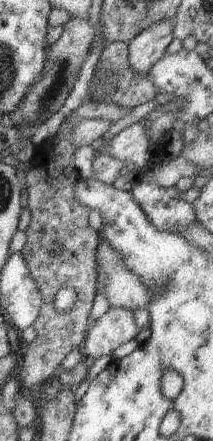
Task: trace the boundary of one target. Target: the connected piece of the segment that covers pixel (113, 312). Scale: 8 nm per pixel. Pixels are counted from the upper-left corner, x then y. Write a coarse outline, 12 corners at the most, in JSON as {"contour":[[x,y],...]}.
{"contour":[[110,307],[81,351],[99,359],[135,339],[132,311]]}

